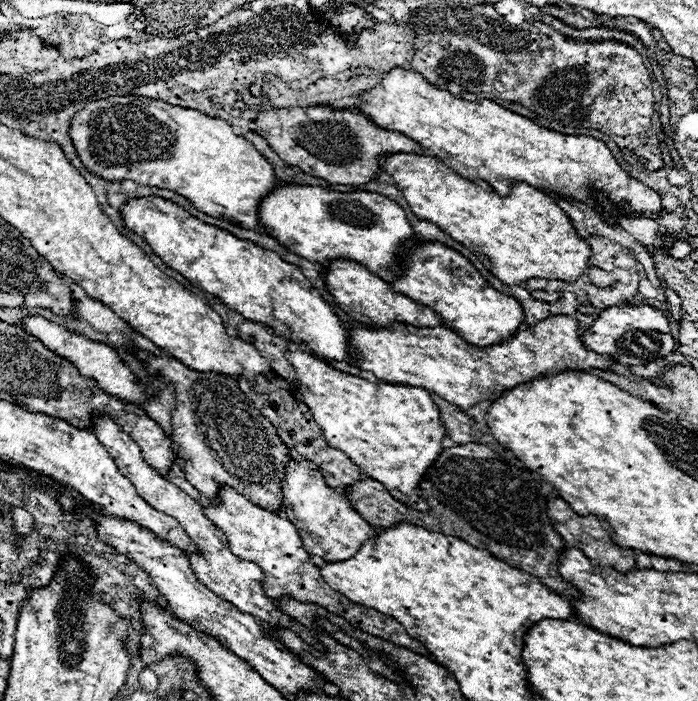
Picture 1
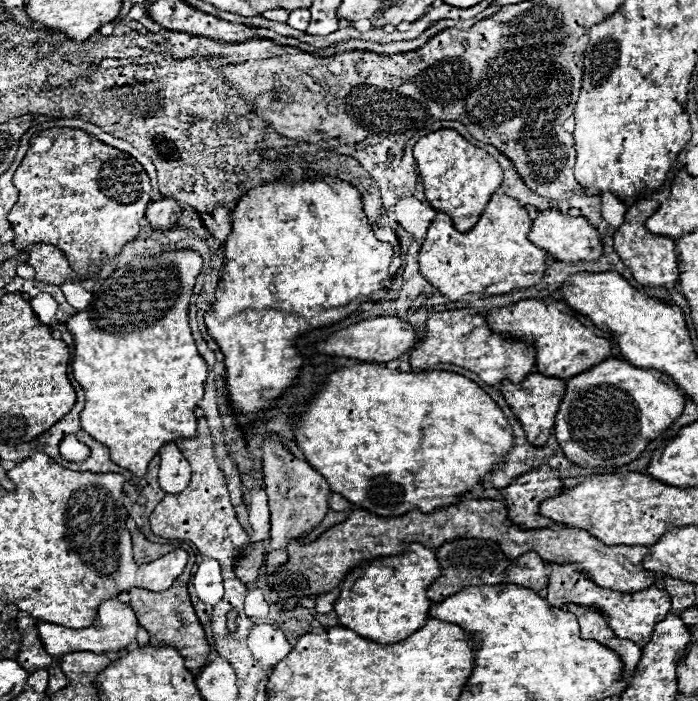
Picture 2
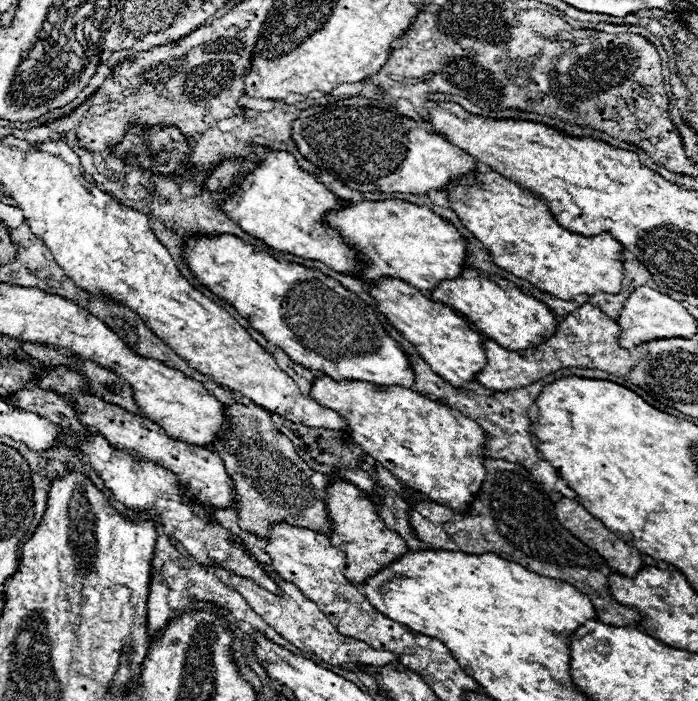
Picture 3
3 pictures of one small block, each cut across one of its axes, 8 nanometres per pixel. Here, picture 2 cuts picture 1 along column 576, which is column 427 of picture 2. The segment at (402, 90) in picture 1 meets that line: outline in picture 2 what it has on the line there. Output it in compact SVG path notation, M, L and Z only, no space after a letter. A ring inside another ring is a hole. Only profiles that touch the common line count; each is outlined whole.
M438 130L420 138L414 146L414 160L420 168L430 206L436 212L448 214L458 232L470 232L480 220L488 200L502 184L500 164L482 148L464 140L456 130Z

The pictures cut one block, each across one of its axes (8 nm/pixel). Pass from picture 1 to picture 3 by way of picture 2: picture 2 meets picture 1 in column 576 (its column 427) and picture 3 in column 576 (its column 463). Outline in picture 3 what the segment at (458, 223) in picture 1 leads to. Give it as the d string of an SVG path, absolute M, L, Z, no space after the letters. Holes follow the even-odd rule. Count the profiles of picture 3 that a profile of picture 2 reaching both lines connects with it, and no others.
M468 172L456 184L450 184L446 188L446 196L450 200L450 208L456 212L456 216L462 220L462 224L470 230L470 234L480 240L488 254L492 256L492 262L498 264L498 268L528 280L536 288L560 298L560 300L574 300L578 294L596 294L596 292L608 292L618 294L622 284L622 260L618 252L622 250L622 244L610 234L602 232L596 236L584 236L570 232L562 228L550 210L544 206L542 200L534 198L526 190L522 190L518 184L506 180L498 172Z

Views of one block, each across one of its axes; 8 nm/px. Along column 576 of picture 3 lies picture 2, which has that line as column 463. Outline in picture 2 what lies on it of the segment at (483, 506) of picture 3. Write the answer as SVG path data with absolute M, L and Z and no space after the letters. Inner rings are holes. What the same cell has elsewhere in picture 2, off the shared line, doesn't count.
M452 540L436 550L442 574L440 578L428 588L428 598L438 604L448 596L468 588L468 586L484 586L484 584L518 584L530 590L542 590L548 586L548 570L546 562L536 552L526 552L522 558L508 560L500 546L494 540Z

